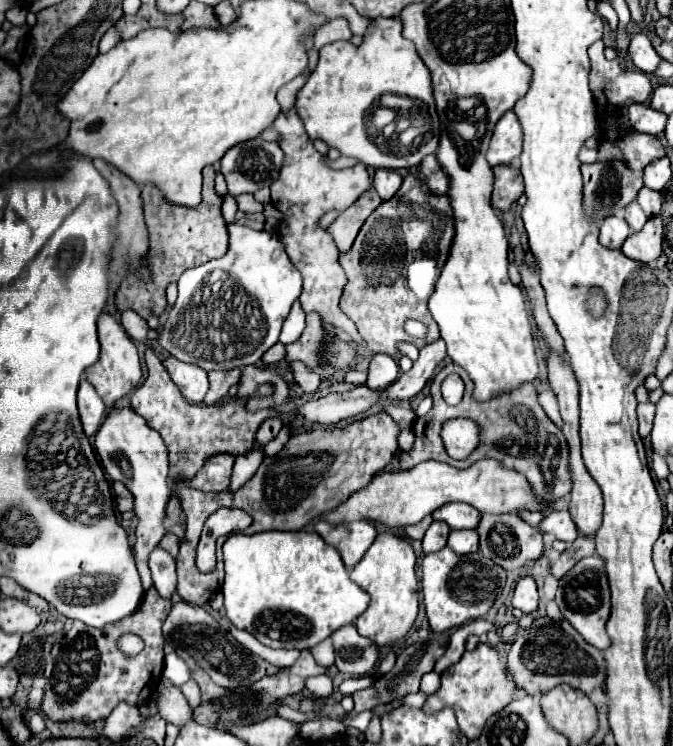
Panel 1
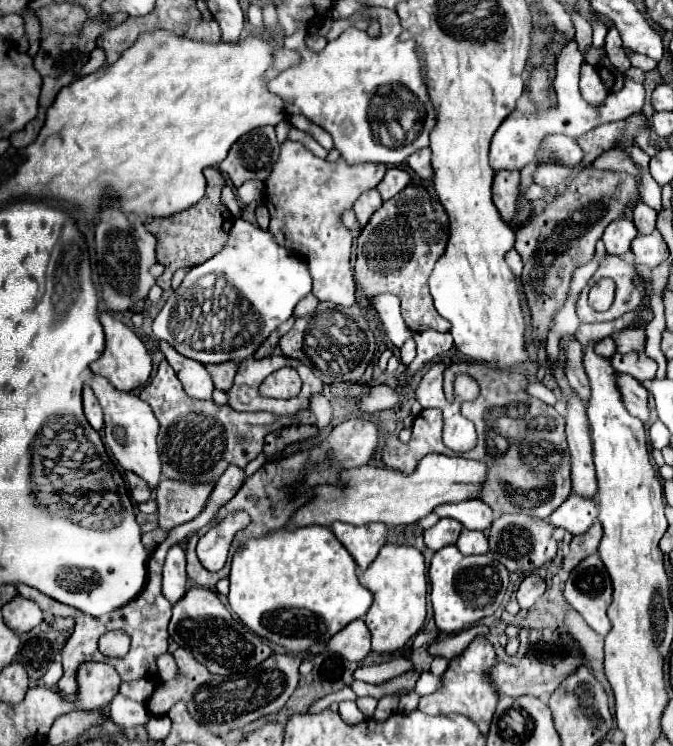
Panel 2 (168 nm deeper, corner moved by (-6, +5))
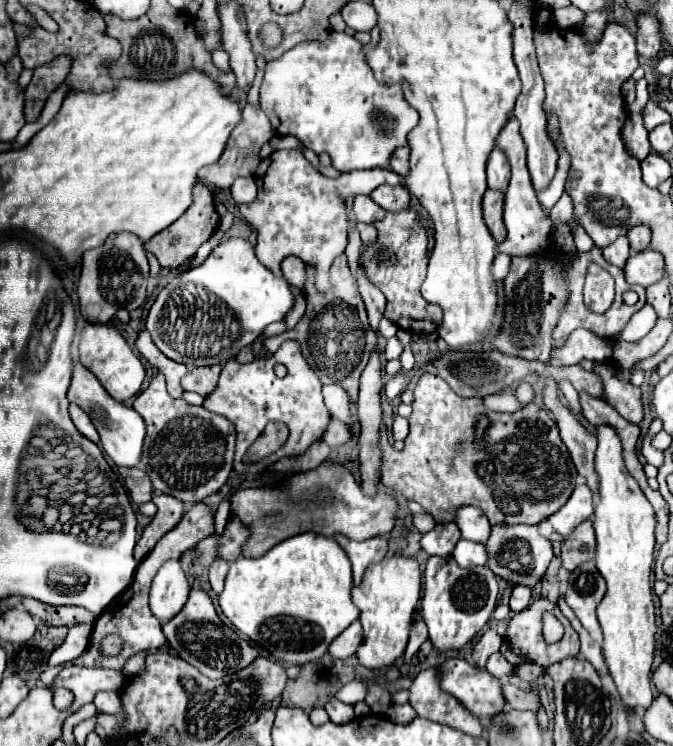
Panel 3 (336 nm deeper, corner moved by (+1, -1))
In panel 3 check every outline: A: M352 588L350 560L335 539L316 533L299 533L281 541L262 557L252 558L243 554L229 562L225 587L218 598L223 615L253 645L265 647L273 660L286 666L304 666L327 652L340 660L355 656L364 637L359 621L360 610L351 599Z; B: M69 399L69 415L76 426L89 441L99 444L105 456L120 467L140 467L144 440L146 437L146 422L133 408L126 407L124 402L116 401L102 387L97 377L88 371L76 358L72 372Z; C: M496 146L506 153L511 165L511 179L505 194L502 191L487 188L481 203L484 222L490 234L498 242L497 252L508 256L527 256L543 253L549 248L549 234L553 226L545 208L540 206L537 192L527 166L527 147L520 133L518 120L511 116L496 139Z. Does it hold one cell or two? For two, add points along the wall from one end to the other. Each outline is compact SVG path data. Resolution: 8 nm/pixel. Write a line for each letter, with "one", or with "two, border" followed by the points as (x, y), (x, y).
A: two, border (358, 620), (354, 620), (347, 626), (327, 646), (327, 651)
B: two, border (69, 402), (75, 402), (88, 415), (97, 432), (99, 443)
C: two, border (504, 194), (502, 219), (506, 234), (499, 244)

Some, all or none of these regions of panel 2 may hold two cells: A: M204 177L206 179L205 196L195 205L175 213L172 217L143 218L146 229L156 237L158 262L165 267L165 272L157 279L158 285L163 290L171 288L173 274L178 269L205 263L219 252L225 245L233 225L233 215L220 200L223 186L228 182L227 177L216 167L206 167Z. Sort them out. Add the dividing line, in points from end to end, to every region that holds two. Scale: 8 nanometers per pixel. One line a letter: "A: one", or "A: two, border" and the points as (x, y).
A: one

